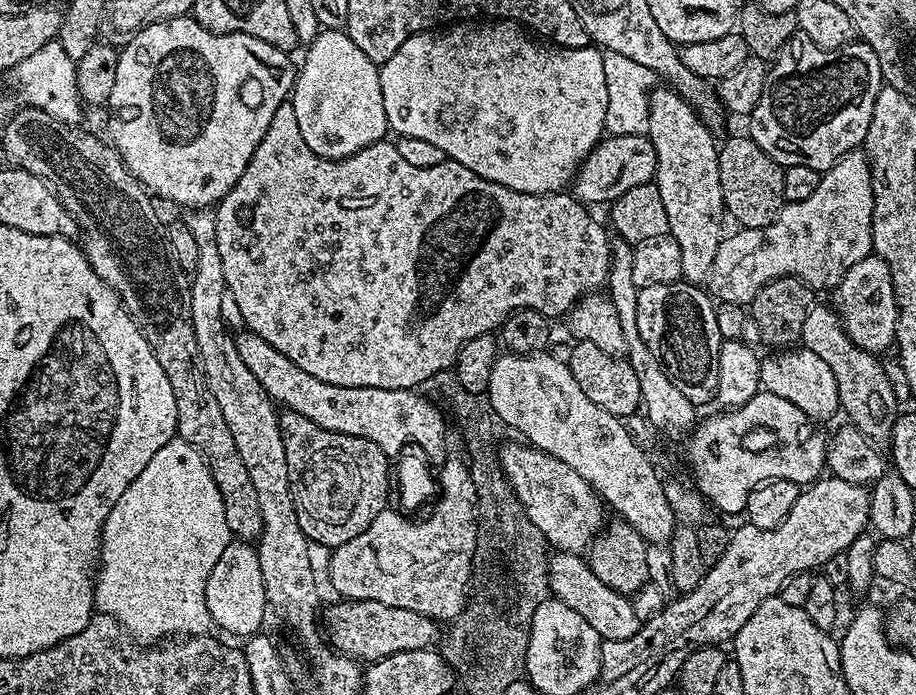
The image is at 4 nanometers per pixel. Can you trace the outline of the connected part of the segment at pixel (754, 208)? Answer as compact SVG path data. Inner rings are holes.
M751 135L732 136L728 141L719 145L718 178L722 182L722 198L727 215L737 220L740 228L765 228L778 218L785 206L782 178L784 168L776 164L762 149L752 141Z

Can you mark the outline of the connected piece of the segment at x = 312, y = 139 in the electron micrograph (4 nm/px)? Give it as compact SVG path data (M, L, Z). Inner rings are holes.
M325 28L307 45L304 65L299 65L296 83L292 85L290 103L294 106L294 118L298 118L298 130L306 138L306 146L327 160L344 160L350 154L385 139L390 129L386 118L386 106L382 106L380 69L366 58L362 50L348 37L347 31Z

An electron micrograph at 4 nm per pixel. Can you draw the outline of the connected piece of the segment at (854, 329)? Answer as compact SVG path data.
M869 254L862 258L842 278L842 282L834 289L836 302L834 308L839 313L848 336L862 350L873 354L881 354L896 343L896 323L898 322L898 306L894 294L894 282L890 274L890 266L880 256Z

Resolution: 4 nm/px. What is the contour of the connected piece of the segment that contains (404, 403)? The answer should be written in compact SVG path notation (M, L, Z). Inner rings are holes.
M247 330L240 332L235 335L234 342L242 362L246 363L254 378L262 382L262 390L266 390L268 397L287 411L302 414L302 418L310 418L310 422L331 432L364 436L389 458L396 458L407 443L422 446L429 458L445 455L444 416L436 409L435 402L419 396L419 391L410 388L378 390L327 384L322 382L322 378L314 378L314 374L306 374L302 366L294 366L294 362L290 362L286 354L274 350L266 338L258 338Z

